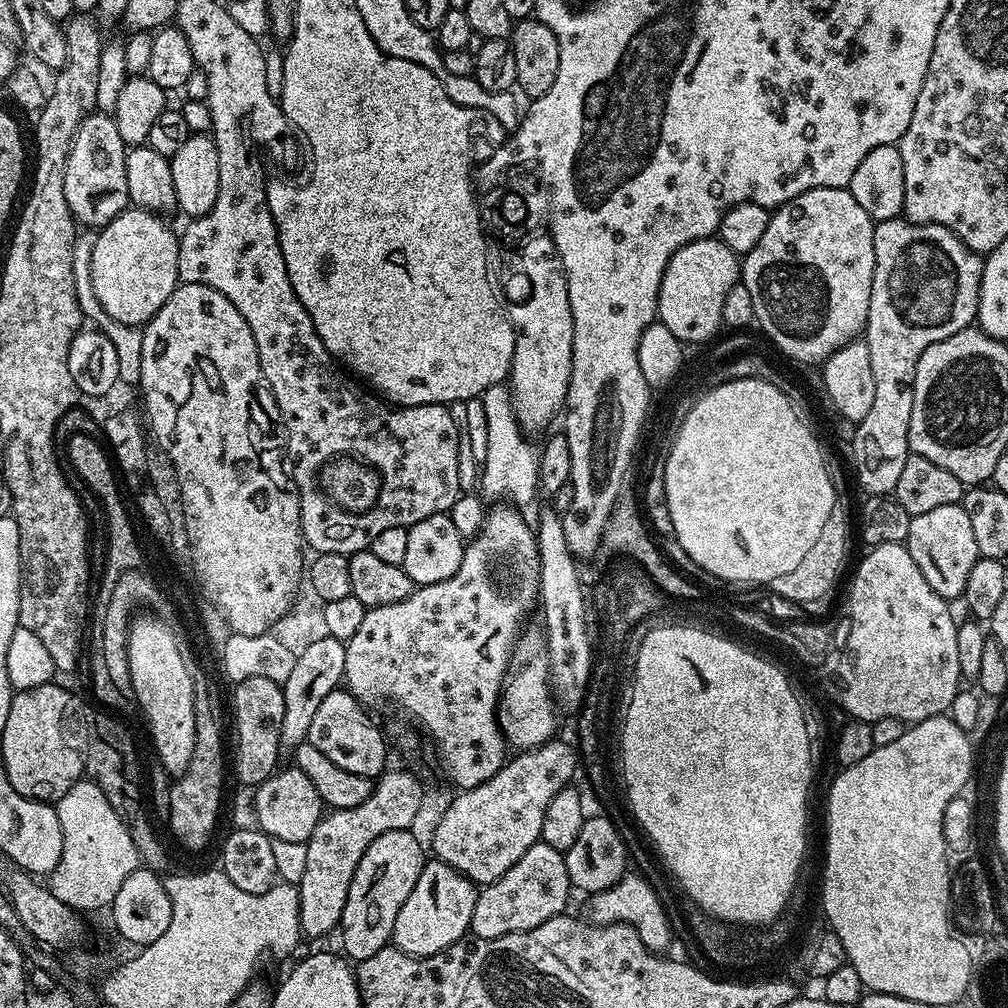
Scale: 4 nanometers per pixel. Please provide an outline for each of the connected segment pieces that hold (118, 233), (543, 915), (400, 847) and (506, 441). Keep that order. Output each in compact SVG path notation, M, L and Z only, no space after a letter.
M129 206L118 218L95 233L93 257L90 258L90 276L93 290L106 314L118 322L135 326L147 325L178 287L177 233L167 224L163 215L147 208Z
M538 842L502 874L494 883L479 889L474 914L472 915L472 936L478 938L502 938L502 934L534 930L550 918L561 915L568 904L568 892L573 891L566 874L564 853Z
M415 831L387 832L374 842L362 854L350 882L350 894L346 894L346 906L338 925L338 937L344 943L343 955L349 961L359 962L378 954L378 950L389 947L394 930L394 918L402 910L402 902L410 898L418 874L422 874L426 863L426 848L420 845Z
M507 383L490 386L484 391L482 399L486 410L487 447L480 484L484 487L486 495L505 496L508 499L505 501L516 506L524 506L520 504L528 504L538 496L540 448L528 441L531 439L521 428Z

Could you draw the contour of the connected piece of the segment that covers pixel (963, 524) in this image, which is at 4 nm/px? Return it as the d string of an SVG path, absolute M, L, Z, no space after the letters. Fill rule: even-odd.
M963 503L934 506L927 514L918 514L910 522L910 534L906 541L910 558L918 562L922 578L930 582L930 588L942 599L959 601L966 590L966 578L974 570L974 562L981 557L978 542L974 539L974 526Z

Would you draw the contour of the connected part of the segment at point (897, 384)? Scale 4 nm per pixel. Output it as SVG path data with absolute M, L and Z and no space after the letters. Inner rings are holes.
M903 218L894 220L882 220L876 224L874 230L874 282L870 286L870 310L868 311L868 326L864 329L862 336L870 350L870 367L874 374L874 406L870 406L870 414L862 418L856 425L856 433L850 442L852 456L856 459L856 476L860 484L865 488L868 496L886 496L895 493L898 486L898 477L902 475L902 466L910 455L908 447L908 435L910 434L910 410L914 410L914 390L912 379L914 370L918 366L918 358L922 358L922 350L926 346L934 346L934 342L942 342L942 338L950 338L950 334L958 334L958 330L969 327L976 320L978 310L978 294L982 282L982 270L984 260L981 253L970 250L955 236L946 226L937 224L915 224Z

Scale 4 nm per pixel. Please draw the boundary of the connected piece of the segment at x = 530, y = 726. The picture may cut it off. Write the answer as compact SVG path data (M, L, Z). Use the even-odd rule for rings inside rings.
M521 631L512 649L508 674L500 694L498 719L504 739L513 749L536 748L553 739L556 732L558 709L552 698L552 685L548 674L548 642L543 631Z

